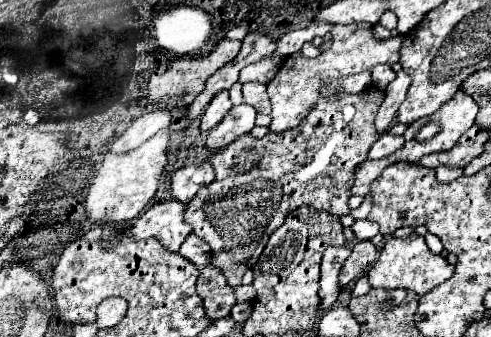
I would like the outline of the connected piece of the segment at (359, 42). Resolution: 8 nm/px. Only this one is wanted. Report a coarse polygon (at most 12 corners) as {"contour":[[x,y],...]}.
{"contour":[[336,24],[332,48],[296,52],[267,85],[270,132],[304,120],[334,80],[396,64],[402,36]]}

